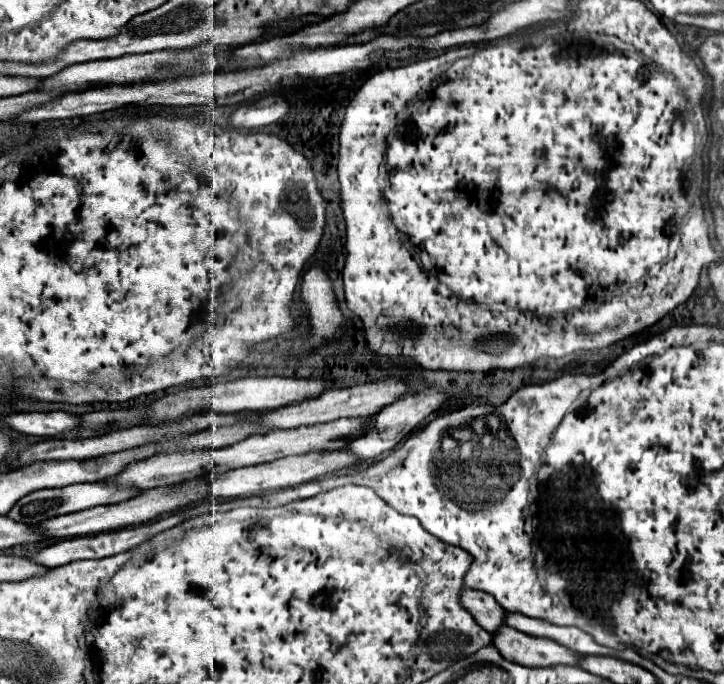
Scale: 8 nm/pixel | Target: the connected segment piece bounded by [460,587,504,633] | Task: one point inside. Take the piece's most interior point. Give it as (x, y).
(488, 614)

